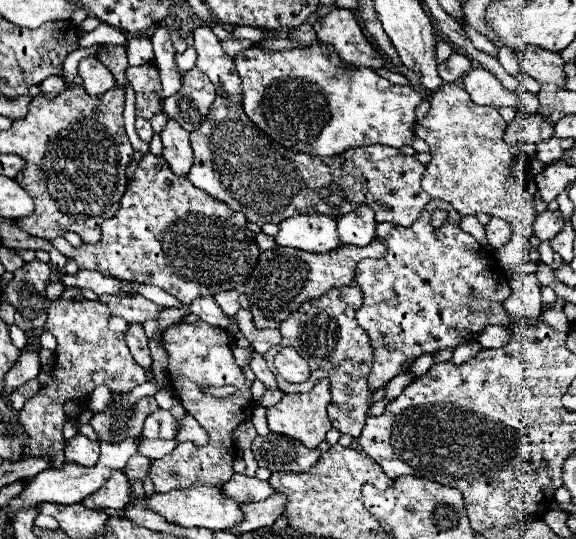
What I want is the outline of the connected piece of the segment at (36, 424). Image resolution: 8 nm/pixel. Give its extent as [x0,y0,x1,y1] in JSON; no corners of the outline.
[19,298,147,468]

